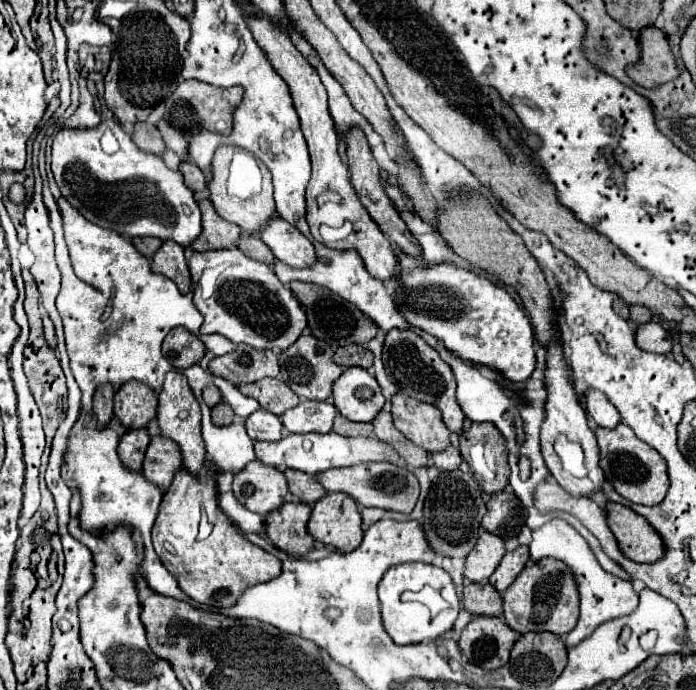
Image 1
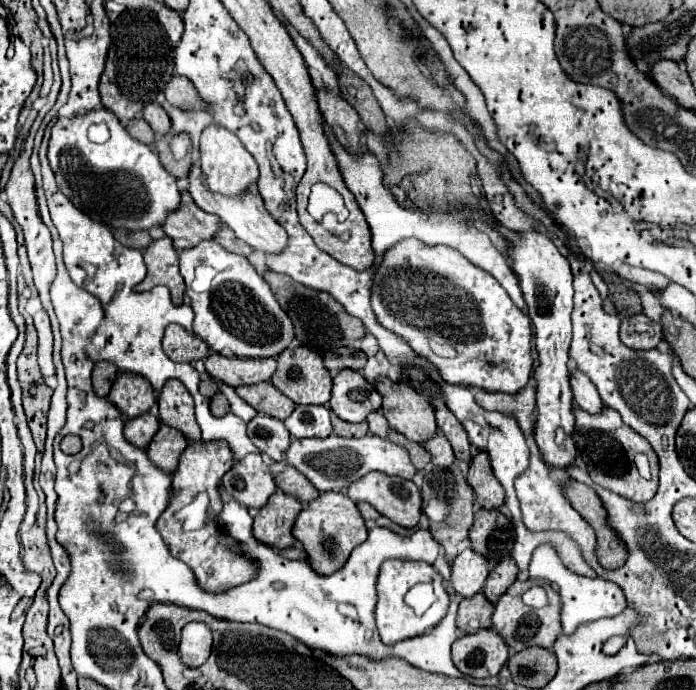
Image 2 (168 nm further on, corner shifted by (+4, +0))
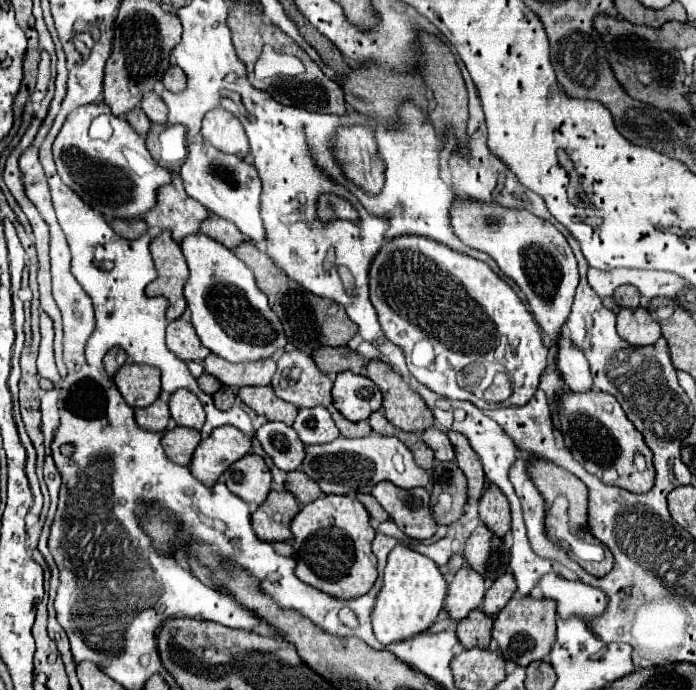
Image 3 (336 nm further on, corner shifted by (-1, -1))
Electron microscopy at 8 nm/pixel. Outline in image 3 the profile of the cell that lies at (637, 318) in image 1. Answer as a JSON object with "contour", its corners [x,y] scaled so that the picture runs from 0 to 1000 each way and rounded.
{"contour":[[[895,413],[895,416],[884,419],[881,433],[889,445],[912,445],[912,442],[918,442],[918,422],[909,413]]]}

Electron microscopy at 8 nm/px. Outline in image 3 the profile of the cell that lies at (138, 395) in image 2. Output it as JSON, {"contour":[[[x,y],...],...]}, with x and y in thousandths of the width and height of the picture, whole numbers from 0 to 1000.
{"contour":[[[180,526],[162,546],[171,570],[188,590],[214,590],[231,567],[231,541],[226,532]]]}

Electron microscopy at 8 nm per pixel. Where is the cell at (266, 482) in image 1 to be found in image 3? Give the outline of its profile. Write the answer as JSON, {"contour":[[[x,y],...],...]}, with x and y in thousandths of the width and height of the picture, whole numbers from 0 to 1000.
{"contour":[[[361,657],[338,668],[320,686],[323,703],[332,714],[343,717],[349,726],[375,732],[389,712],[389,686],[378,668],[378,662]]]}

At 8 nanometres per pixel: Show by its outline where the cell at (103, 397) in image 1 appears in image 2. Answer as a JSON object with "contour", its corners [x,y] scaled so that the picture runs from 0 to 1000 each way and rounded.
{"contour":[[[141,525],[138,533],[135,533],[135,542],[132,542],[132,559],[135,559],[135,568],[138,574],[149,577],[155,574],[164,551],[167,551],[167,530],[158,528],[158,525]]]}

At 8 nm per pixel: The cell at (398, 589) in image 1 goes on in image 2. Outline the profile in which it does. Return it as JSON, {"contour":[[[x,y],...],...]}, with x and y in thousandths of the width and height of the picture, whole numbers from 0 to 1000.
{"contour":[[[555,812],[546,820],[540,855],[543,855],[540,907],[543,907],[546,925],[552,933],[569,933],[575,928],[606,922],[606,919],[618,916],[638,896],[638,884],[644,884],[644,875],[647,875],[644,858],[635,846],[635,835],[612,814]]]}

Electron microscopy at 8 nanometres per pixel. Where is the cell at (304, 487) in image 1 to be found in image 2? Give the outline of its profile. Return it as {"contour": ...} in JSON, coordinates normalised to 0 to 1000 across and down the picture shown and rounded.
{"contour":[[[411,675],[399,690],[397,690],[399,707],[405,707],[411,716],[428,722],[431,728],[448,728],[451,722],[460,719],[460,713],[443,699],[440,690],[434,690],[425,678]]]}

